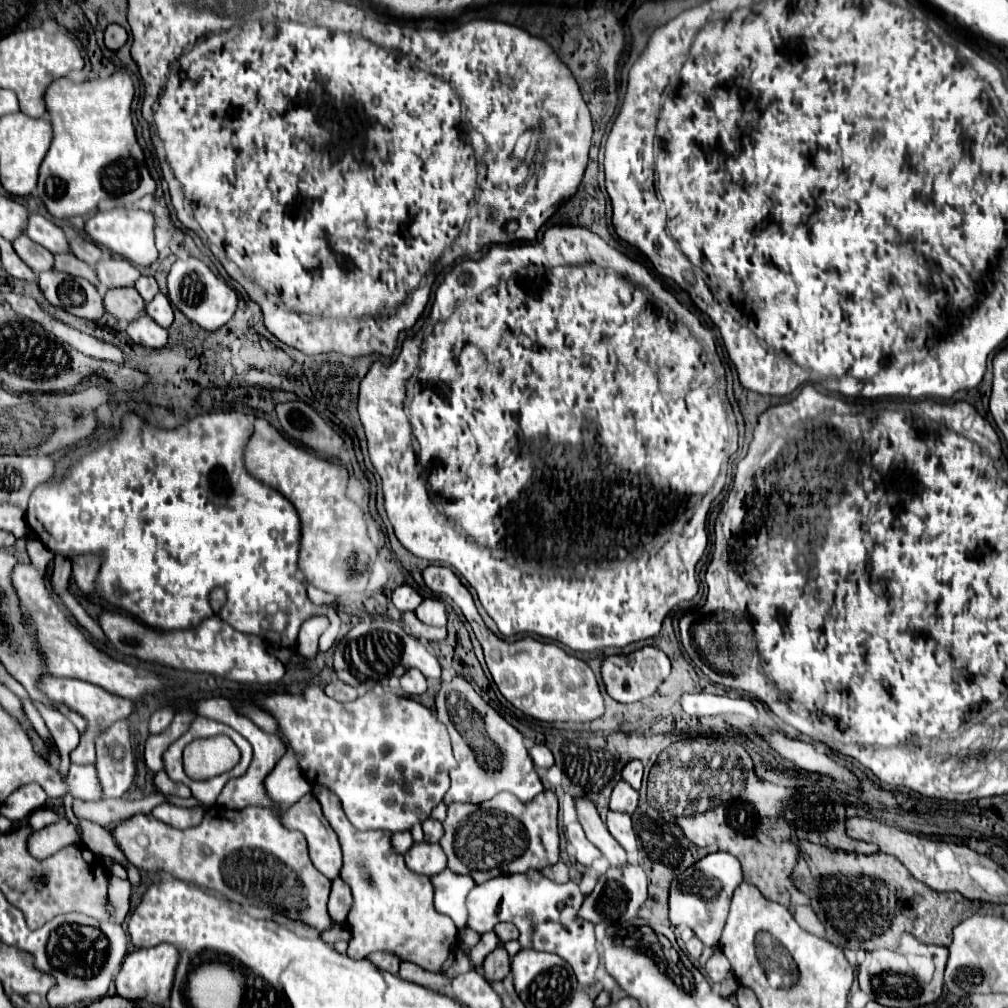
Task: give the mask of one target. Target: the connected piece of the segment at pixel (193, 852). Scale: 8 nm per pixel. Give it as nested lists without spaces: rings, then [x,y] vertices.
[[[211,806],[205,810],[203,822],[187,830],[173,828],[153,814],[135,814],[113,830],[113,838],[127,860],[139,869],[167,872],[183,882],[215,890],[243,906],[261,902],[277,914],[315,928],[319,934],[333,926],[327,914],[331,880],[311,864],[305,836],[283,828],[279,818],[267,808],[229,810]]]

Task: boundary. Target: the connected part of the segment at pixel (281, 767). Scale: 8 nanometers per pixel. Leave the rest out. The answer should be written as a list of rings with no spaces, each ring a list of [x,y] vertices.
[[[279,730],[277,736],[283,740],[287,752],[285,752],[285,756],[279,760],[279,764],[275,766],[275,770],[267,776],[265,788],[267,788],[269,796],[271,796],[275,802],[289,806],[289,804],[297,802],[301,796],[305,796],[305,794],[311,790],[311,784],[309,784],[307,778],[303,776],[301,766],[299,766],[299,760],[297,760],[297,756],[295,756],[291,744],[287,742],[287,738],[283,736],[281,730]]]

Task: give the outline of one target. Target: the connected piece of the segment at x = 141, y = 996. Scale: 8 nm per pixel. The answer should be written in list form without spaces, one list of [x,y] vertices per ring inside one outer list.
[[[159,944],[153,948],[141,948],[123,960],[123,966],[115,978],[117,994],[129,1000],[141,1000],[153,1006],[163,1006],[169,1000],[169,992],[173,986],[175,966],[179,962],[179,952],[175,952],[175,946],[171,944]]]

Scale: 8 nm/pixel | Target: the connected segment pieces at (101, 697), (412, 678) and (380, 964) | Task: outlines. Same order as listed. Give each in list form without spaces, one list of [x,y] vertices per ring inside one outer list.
[[[45,676],[39,680],[37,684],[39,692],[43,692],[51,702],[55,704],[63,704],[67,708],[71,708],[73,712],[81,714],[87,720],[87,730],[81,734],[81,742],[79,746],[69,754],[71,762],[95,762],[95,738],[101,734],[101,730],[107,730],[113,722],[117,720],[125,720],[131,714],[131,700],[127,698],[117,698],[113,694],[103,692],[103,688],[95,686],[95,684],[87,684],[83,680],[71,680],[71,678],[55,678],[55,676]]]
[[[407,670],[401,678],[401,688],[407,694],[423,694],[427,690],[427,680],[423,678],[423,674],[419,670]]]
[[[375,952],[375,954],[369,954],[367,956],[369,962],[373,962],[377,968],[381,970],[387,970],[391,974],[397,974],[399,972],[399,958],[395,954],[387,954],[387,952]]]

